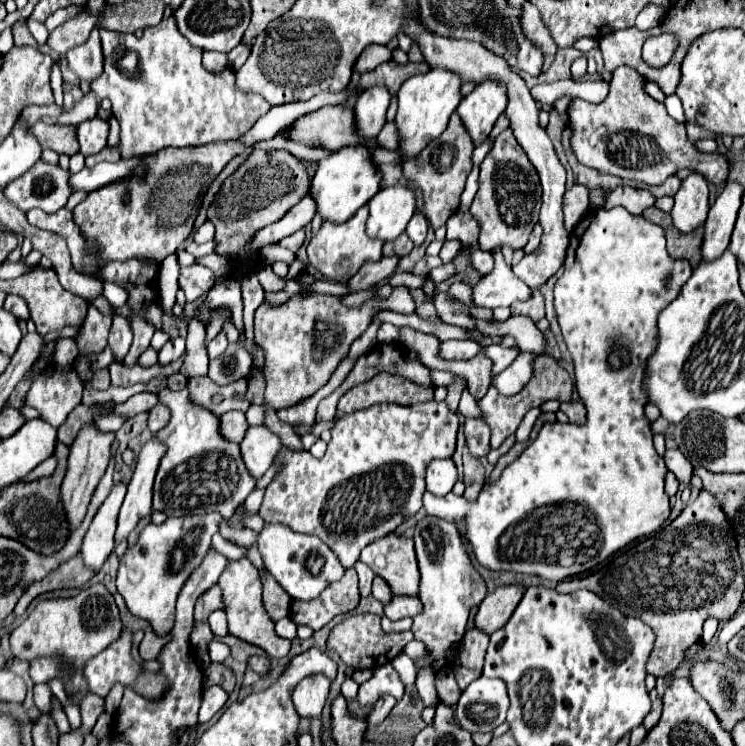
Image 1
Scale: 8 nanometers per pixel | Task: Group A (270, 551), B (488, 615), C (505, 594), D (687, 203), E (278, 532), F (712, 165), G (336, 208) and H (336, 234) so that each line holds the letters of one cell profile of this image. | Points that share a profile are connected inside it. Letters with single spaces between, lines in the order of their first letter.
A E
B C
D
F
G
H

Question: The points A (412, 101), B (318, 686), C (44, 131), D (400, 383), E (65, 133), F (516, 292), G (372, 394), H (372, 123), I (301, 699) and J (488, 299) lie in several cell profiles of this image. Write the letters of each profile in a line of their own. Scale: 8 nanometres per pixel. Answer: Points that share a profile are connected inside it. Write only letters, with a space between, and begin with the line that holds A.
A
B I
C E
D G
F J
H

